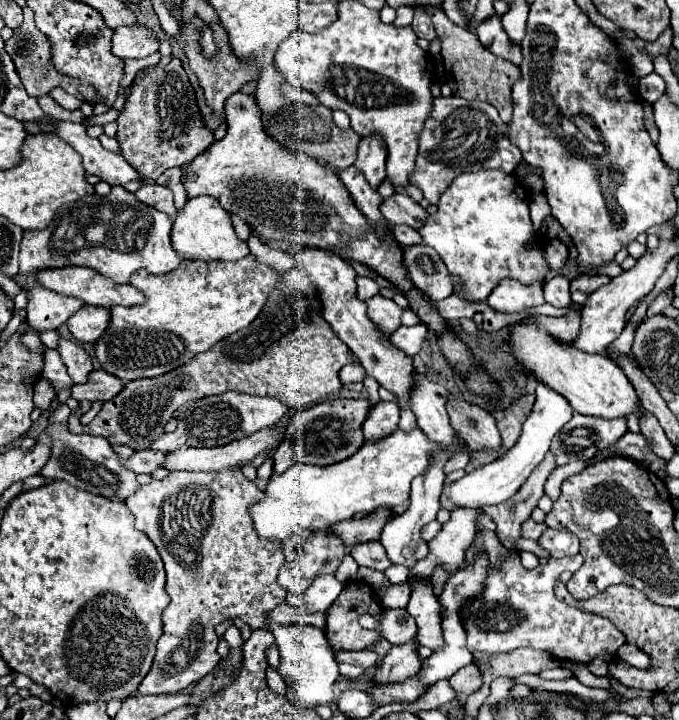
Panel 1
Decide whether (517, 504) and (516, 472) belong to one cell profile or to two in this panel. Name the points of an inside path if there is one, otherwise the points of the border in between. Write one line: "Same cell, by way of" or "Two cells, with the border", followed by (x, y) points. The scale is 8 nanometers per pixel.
Two cells, with the border (481, 511), (487, 505), (498, 505), (510, 499), (550, 450)

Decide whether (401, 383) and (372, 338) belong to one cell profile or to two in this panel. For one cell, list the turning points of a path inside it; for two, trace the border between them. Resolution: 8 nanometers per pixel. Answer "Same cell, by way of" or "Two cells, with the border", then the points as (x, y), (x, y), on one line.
Same cell, by way of (392, 360)

